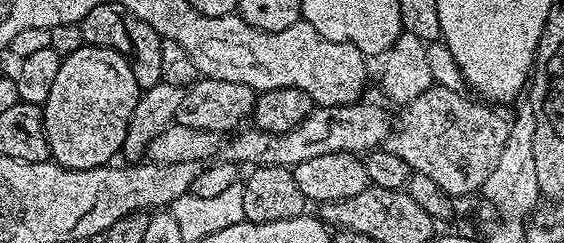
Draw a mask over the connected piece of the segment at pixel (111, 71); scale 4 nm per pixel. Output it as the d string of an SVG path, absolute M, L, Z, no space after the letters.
M85 46L81 50L77 50L73 54L62 57L57 70L57 78L53 82L53 87L49 93L49 98L42 104L43 109L43 125L45 126L45 138L49 142L49 150L51 151L51 160L54 163L60 164L62 168L69 170L93 170L101 168L112 163L111 160L116 155L117 157L123 151L123 143L125 142L125 134L129 130L129 118L133 118L133 106L137 106L141 95L141 89L137 78L133 78L133 70L129 66L129 62L121 54L117 54L108 48L97 48L94 46Z

